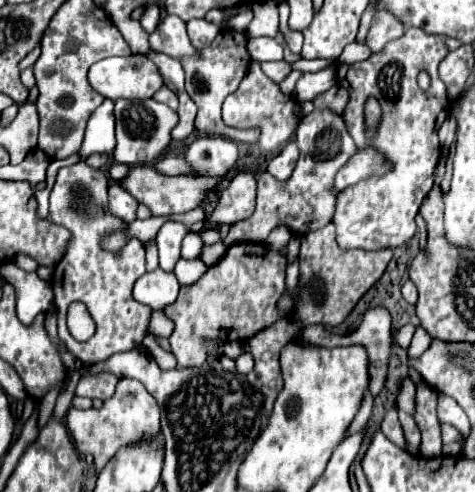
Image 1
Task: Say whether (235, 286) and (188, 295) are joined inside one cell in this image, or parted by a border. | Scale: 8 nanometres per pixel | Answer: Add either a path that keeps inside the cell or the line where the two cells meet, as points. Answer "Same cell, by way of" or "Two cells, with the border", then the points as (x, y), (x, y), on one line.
Same cell, by way of (197, 299)

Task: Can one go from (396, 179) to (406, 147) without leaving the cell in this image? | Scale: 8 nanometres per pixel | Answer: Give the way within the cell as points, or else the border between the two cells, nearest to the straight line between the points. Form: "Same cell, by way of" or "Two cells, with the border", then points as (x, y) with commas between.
Same cell, by way of (402, 165)

